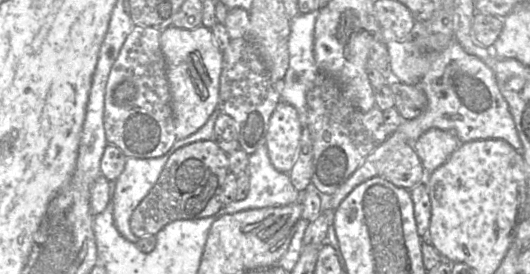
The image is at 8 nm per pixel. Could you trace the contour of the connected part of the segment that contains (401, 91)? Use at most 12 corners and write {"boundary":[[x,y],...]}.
{"boundary":[[393,81],[390,89],[403,120],[426,110],[419,87]]}

